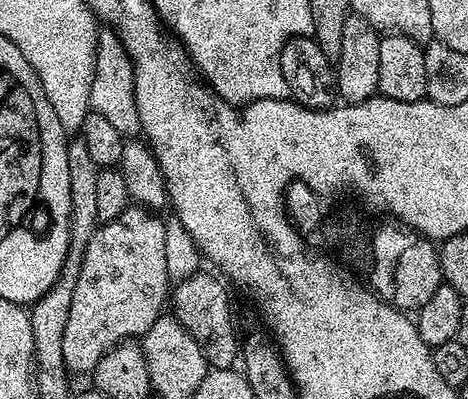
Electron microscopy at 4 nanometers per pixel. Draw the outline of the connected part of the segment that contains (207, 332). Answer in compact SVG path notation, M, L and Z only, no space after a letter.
M198 271L184 281L176 282L171 289L172 316L177 317L179 323L183 323L183 327L187 327L187 331L191 331L191 335L201 345L206 366L210 370L232 369L239 357L239 336L233 326L233 309L229 306L226 282L220 276L217 277Z

